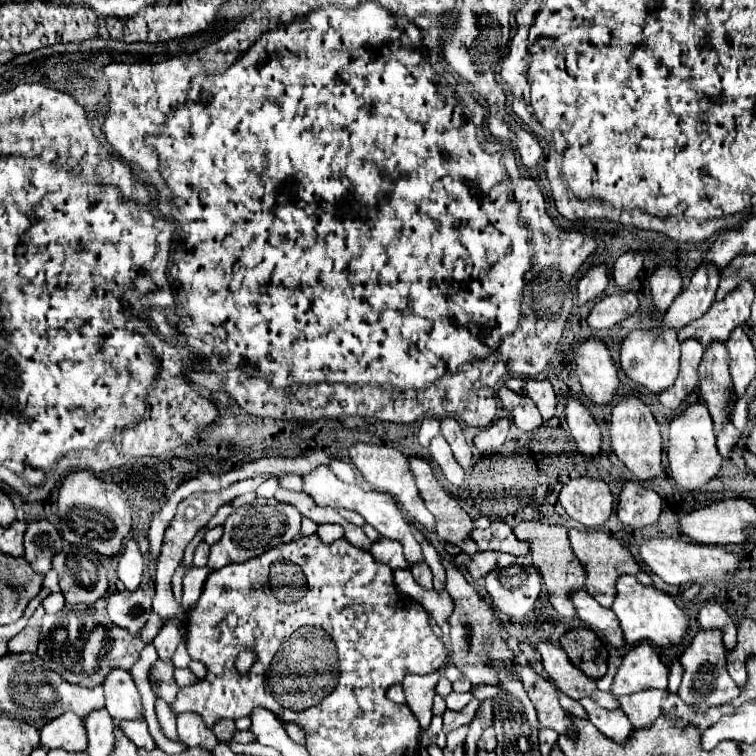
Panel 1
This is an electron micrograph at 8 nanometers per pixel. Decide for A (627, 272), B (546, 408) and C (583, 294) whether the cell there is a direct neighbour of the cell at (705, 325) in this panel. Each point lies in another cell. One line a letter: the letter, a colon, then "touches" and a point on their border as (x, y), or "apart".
A: apart
B: apart
C: apart

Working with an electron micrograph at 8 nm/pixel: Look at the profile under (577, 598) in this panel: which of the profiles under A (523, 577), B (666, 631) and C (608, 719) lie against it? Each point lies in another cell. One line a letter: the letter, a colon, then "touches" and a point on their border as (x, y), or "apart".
A: apart
B: touches (619, 625)
C: apart

